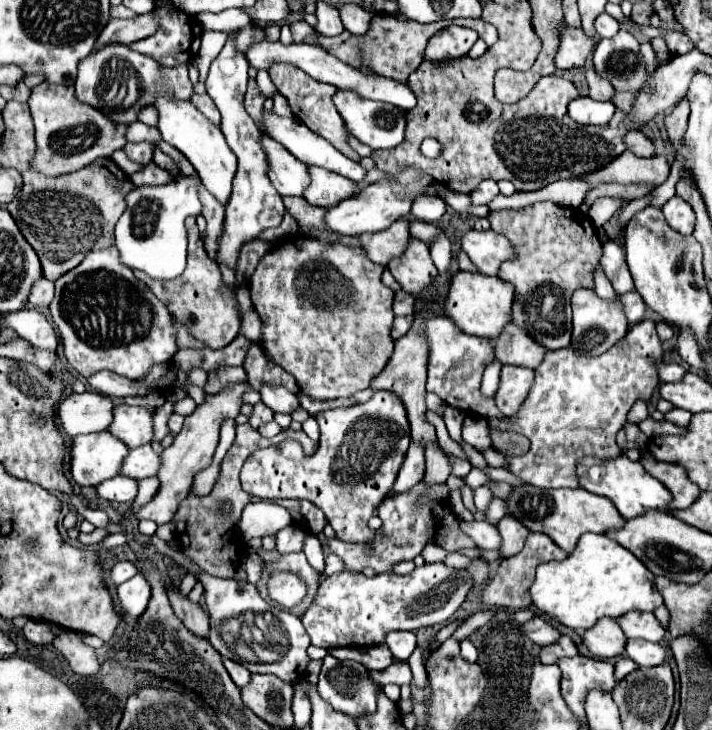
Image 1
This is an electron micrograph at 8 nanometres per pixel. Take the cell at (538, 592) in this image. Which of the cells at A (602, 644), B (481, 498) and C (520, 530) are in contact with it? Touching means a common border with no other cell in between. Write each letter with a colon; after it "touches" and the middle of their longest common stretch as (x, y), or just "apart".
A: touches (598, 621)
B: apart
C: apart

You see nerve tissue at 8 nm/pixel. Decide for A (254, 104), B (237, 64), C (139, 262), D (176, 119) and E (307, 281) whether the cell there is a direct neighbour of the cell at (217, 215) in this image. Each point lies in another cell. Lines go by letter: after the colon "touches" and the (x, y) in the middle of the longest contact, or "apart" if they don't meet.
A: apart
B: touches (221, 233)
C: touches (199, 198)
D: touches (212, 195)
E: apart

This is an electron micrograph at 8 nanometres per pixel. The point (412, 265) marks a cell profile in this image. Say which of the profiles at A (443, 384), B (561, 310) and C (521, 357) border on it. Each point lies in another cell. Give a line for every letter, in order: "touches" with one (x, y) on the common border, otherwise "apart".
A: apart
B: apart
C: apart

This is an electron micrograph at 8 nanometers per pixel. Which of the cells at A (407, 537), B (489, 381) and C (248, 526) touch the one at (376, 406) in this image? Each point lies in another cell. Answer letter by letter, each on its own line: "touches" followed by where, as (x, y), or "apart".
A: touches (357, 542)
B: apart
C: touches (263, 499)

